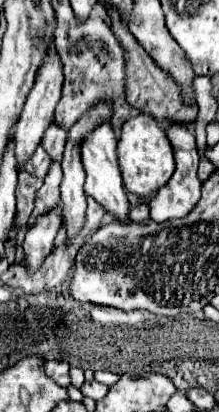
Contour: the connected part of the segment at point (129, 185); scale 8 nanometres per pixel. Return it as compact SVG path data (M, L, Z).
M141 113L123 125L123 133L117 143L117 151L119 151L121 173L123 173L123 185L127 191L131 191L135 195L141 195L141 197L153 195L159 187L163 187L171 179L171 175L175 171L171 143L167 139L161 123L157 119L153 119L151 115Z

